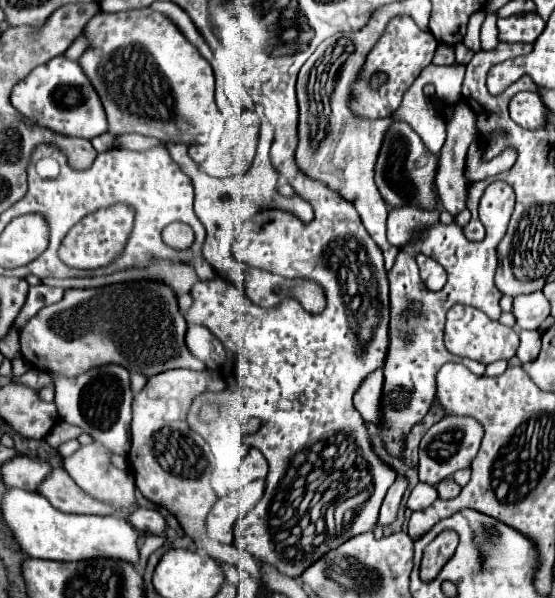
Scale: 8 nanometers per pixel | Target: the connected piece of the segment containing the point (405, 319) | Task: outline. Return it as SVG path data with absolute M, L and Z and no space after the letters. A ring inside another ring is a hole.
M494 181L489 185L481 197L480 219L486 227L486 237L482 241L468 241L462 233L462 229L456 223L442 225L436 223L432 229L422 231L418 241L408 243L400 249L396 263L392 271L388 273L390 279L390 347L388 357L384 365L384 395L382 395L382 431L386 449L392 455L402 453L402 441L406 435L430 409L434 401L434 389L436 389L436 373L438 369L448 363L464 363L474 375L484 375L486 365L450 355L450 351L444 347L442 335L444 335L444 317L448 309L456 303L462 305L474 305L480 311L484 311L488 317L498 319L500 317L500 297L502 293L494 285L494 271L498 265L496 247L502 239L502 233L506 233L506 225L510 221L510 213L514 211L514 191L504 181ZM424 253L426 257L432 257L436 263L440 263L446 273L448 281L440 291L428 291L424 289L414 255Z

